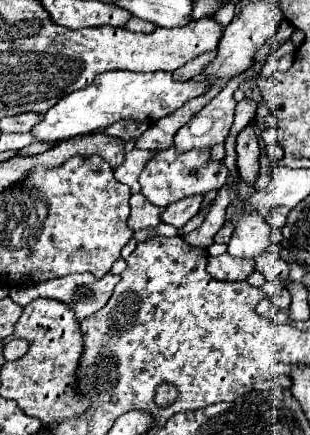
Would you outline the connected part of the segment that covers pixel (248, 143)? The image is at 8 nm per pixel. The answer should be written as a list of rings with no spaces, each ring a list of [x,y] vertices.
[[[251,126],[239,132],[237,136],[237,172],[243,182],[255,186],[259,174],[259,146]]]

